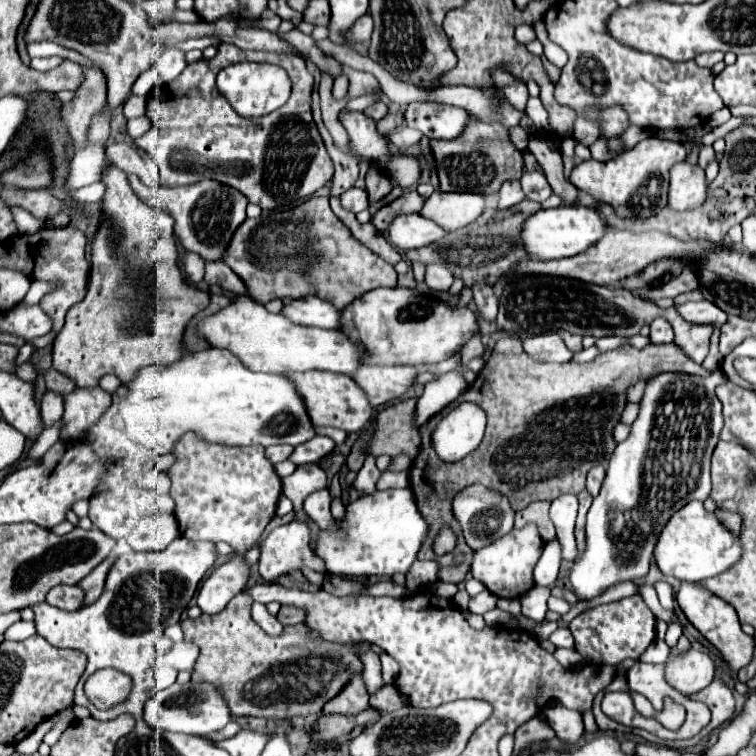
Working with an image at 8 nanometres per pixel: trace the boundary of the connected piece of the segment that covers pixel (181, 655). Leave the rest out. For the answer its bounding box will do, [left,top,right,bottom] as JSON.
[168,641,198,671]

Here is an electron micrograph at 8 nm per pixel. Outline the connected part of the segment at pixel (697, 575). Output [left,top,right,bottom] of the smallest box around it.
[654,501,742,583]

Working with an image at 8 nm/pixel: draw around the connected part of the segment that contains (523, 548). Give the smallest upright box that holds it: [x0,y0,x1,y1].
[472,523,544,599]

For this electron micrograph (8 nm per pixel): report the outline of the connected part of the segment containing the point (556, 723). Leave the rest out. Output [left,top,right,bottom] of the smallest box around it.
[544,703,584,745]

